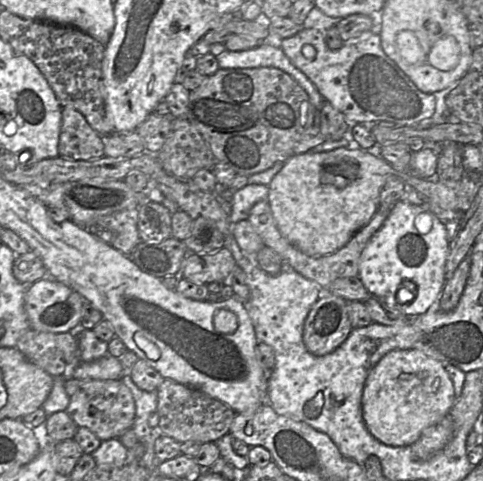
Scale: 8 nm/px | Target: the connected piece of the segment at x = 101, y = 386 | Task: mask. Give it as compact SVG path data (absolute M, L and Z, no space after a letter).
M67 379L64 382L69 397L66 412L78 427L88 428L100 441L119 438L133 427L135 402L121 380Z

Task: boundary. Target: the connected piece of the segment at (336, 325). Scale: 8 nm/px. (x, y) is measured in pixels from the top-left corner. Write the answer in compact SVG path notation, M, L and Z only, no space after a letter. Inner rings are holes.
M324 292L311 308L303 329L303 342L313 355L323 356L341 346L353 330L348 301Z

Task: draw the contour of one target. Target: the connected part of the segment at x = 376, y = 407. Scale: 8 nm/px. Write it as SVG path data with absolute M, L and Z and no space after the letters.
M417 349L392 350L368 374L362 416L368 431L378 441L403 447L413 444L424 429L447 416L454 402L454 385L442 362Z

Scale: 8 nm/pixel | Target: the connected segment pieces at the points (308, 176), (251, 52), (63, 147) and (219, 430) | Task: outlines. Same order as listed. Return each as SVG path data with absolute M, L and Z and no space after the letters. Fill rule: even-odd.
M362 149L292 155L269 184L267 202L283 237L311 257L331 255L366 226L379 209L380 192L396 170Z
M280 41L262 43L255 48L243 51L225 50L216 58L220 69L272 67L289 74L308 94L315 107L314 125L320 127L320 110L324 98L307 76L297 69L284 54L280 48Z
M69 106L63 107L59 156L69 160L96 160L104 155L104 137L90 126L78 110Z
M164 379L157 391L158 427L163 435L169 436L179 443L196 441L199 443L215 442L226 435L236 412L223 402L214 399L202 391Z

